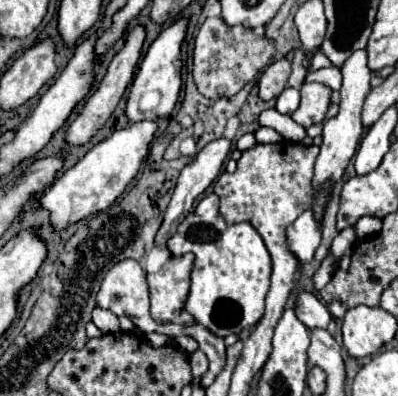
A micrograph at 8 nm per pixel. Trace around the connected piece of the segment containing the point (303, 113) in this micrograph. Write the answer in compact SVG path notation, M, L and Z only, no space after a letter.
M304 83L300 91L302 91L302 103L298 111L292 113L292 119L302 127L322 123L330 105L332 89L322 83Z

